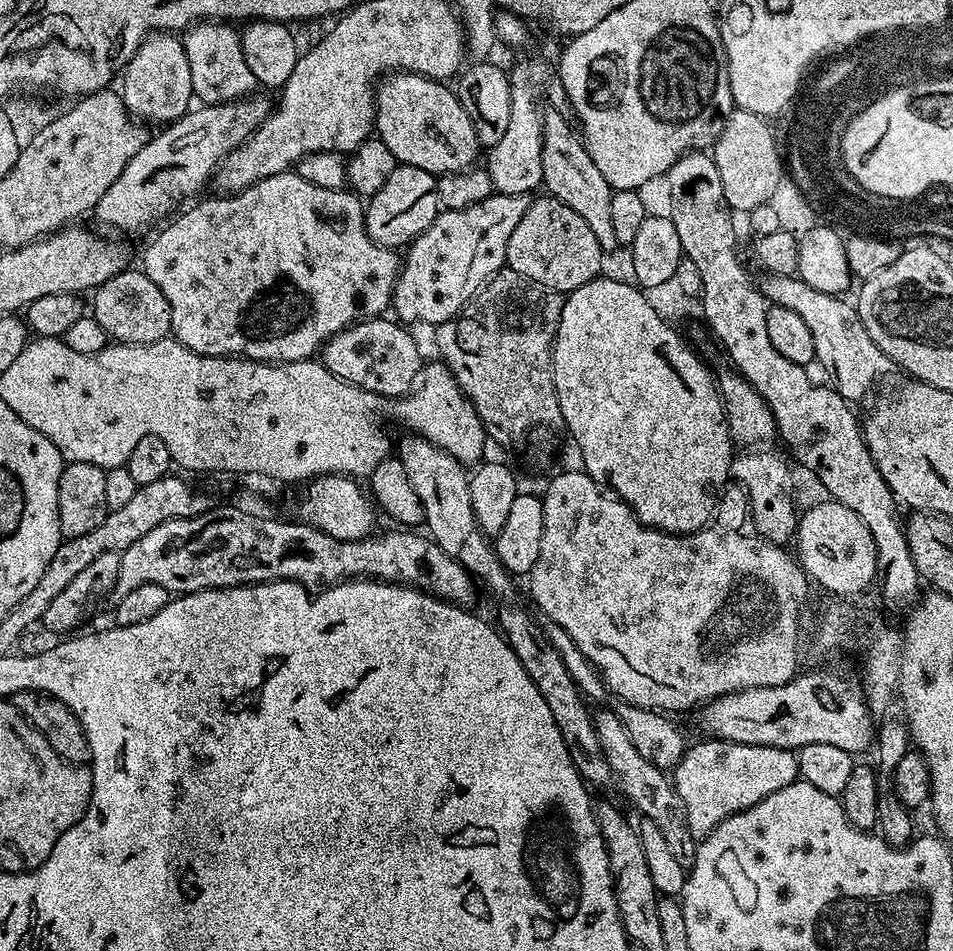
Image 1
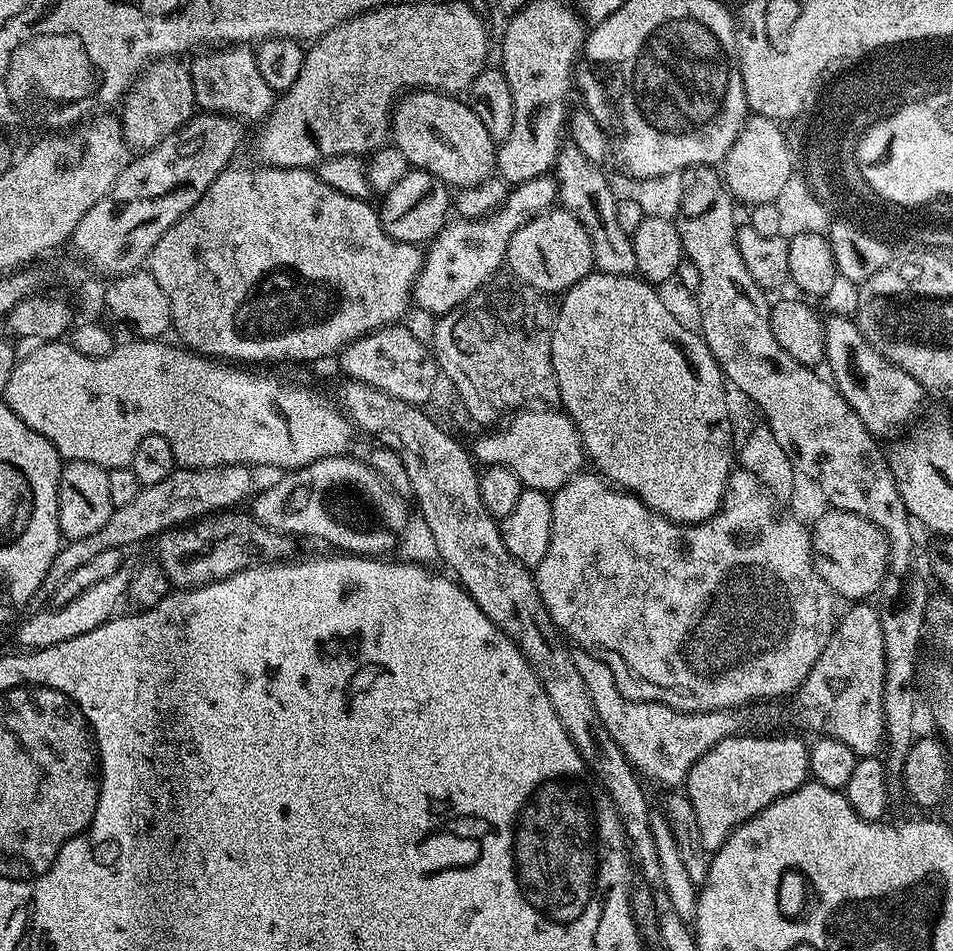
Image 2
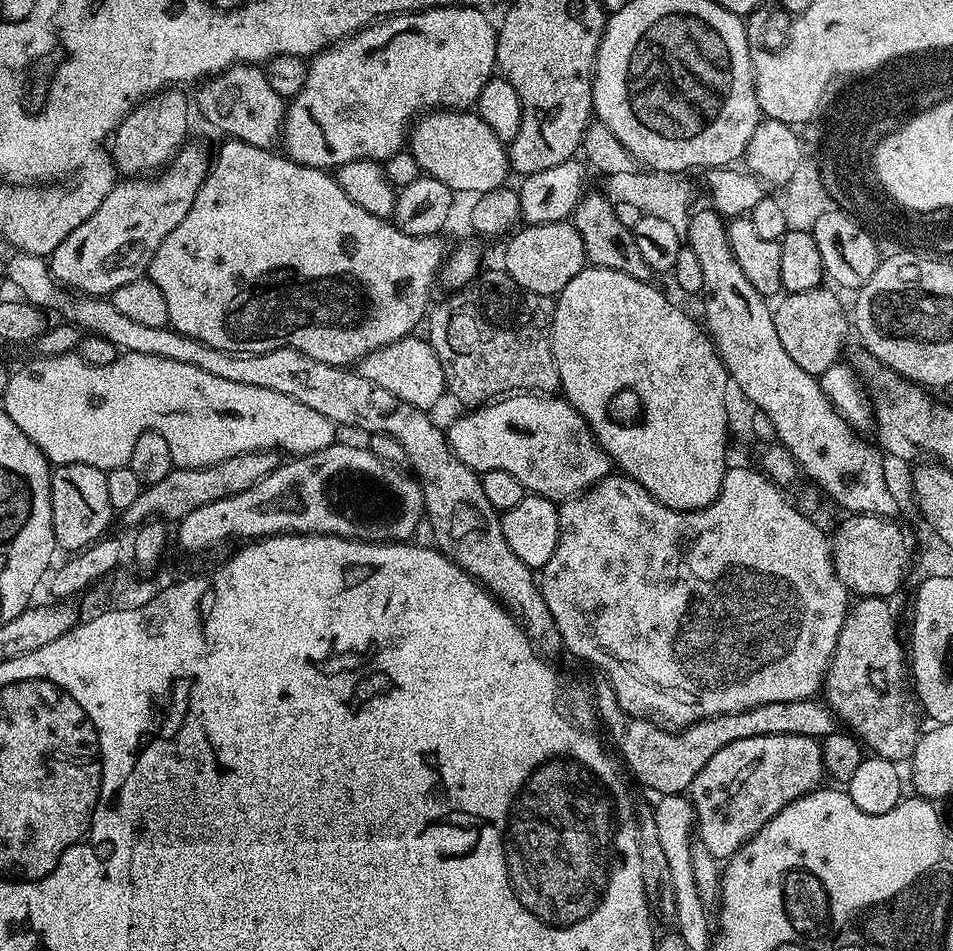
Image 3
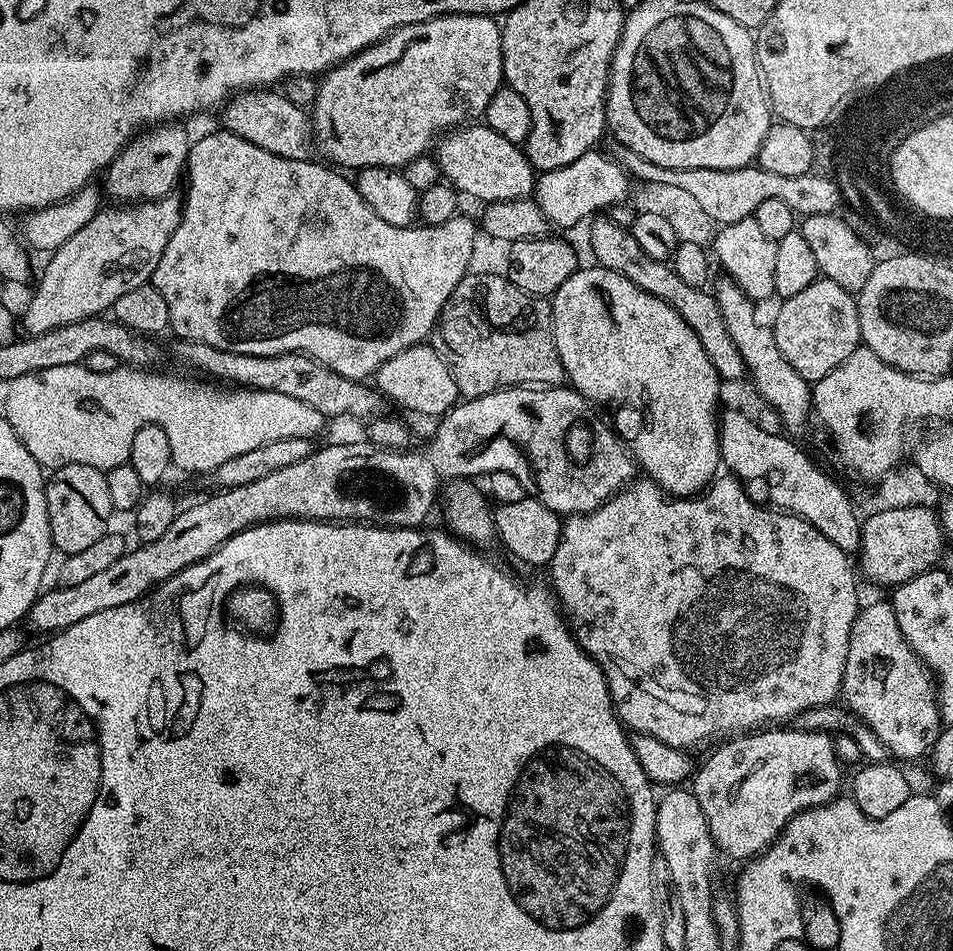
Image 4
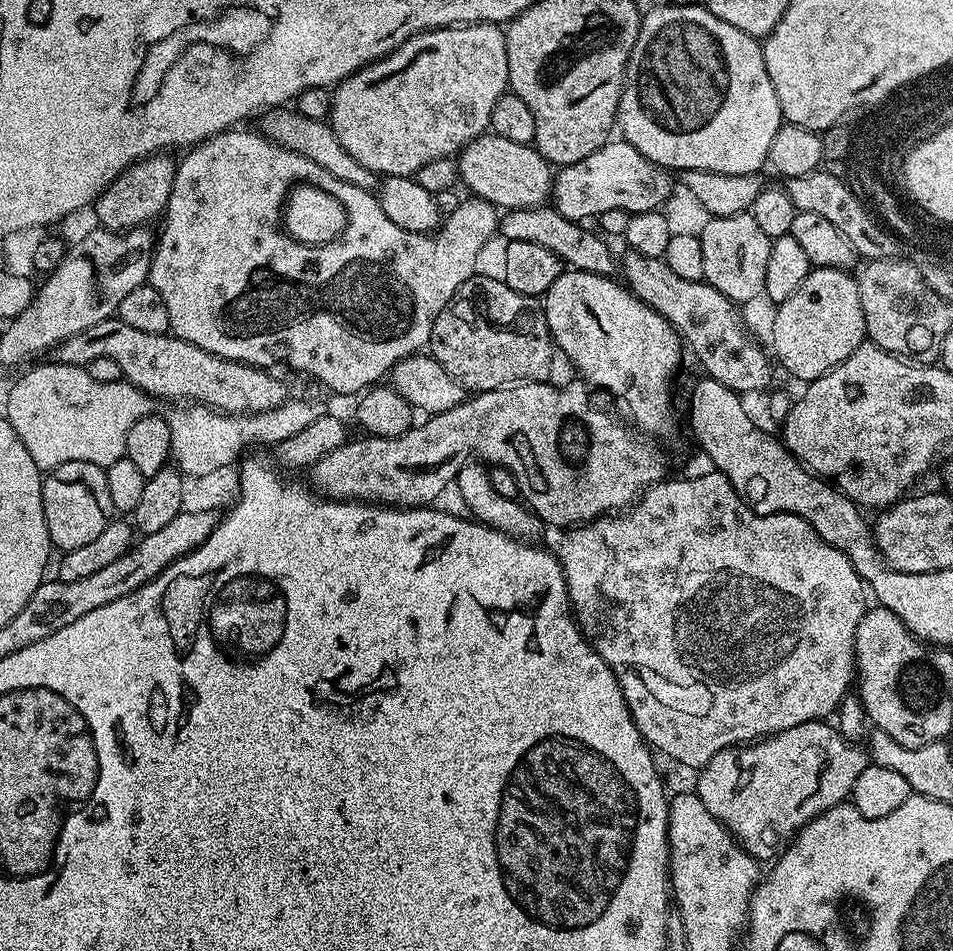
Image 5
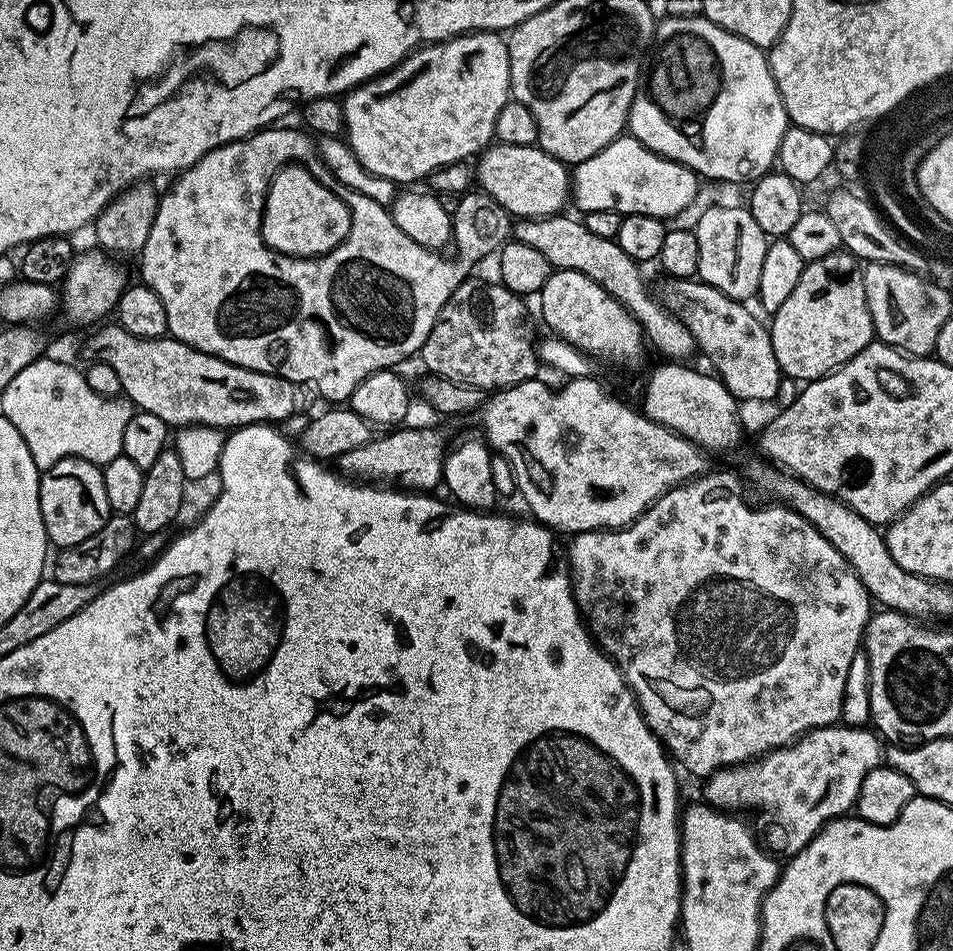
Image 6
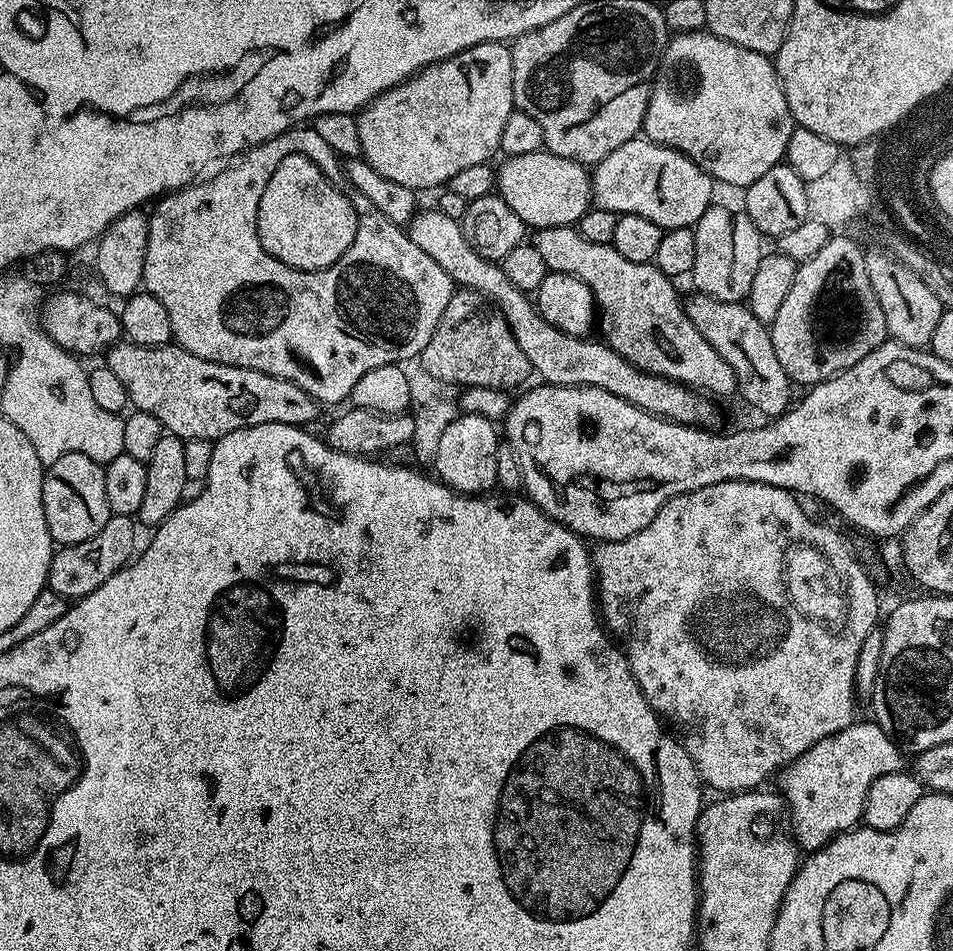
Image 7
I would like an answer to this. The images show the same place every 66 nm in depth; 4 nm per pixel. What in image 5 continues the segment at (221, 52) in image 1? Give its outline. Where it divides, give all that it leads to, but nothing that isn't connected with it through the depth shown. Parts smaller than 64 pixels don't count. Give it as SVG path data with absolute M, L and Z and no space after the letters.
M269 110L259 117L258 124L265 139L273 140L278 146L302 158L308 158L310 162L318 162L318 166L322 166L322 170L326 170L328 177L337 185L350 182L350 186L362 186L369 190L377 187L376 173L366 170L366 166L362 166L357 160L350 158L346 150L342 150L342 144L338 142L335 132L325 121L306 118L295 110Z

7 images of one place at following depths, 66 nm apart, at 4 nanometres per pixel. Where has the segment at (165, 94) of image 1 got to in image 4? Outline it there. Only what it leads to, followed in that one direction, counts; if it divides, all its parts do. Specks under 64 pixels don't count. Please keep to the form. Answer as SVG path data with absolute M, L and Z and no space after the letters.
M164 122L135 136L106 169L102 188L107 199L109 196L116 200L112 202L127 206L133 202L157 200L169 195L179 180L181 183L188 167L190 139L188 140L188 132L182 125L180 122Z

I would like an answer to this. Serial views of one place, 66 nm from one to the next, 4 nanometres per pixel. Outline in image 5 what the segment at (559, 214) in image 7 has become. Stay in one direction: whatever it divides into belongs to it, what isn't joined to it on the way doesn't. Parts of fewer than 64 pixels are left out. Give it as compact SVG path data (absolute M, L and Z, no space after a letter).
M495 134L472 140L459 153L460 180L473 197L496 205L500 210L539 208L554 192L554 168L532 144L510 142Z

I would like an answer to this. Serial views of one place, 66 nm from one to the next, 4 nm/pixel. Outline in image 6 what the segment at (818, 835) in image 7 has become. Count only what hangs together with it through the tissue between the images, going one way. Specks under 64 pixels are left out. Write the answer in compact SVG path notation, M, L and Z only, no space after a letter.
M871 727L868 728L815 728L806 732L799 740L785 748L775 748L758 760L747 764L730 764L719 768L713 776L707 777L703 799L712 807L721 810L740 810L736 808L757 808L776 816L776 825L762 836L769 853L780 858L791 858L799 854L805 846L818 835L824 826L840 816L849 815L856 807L856 799L862 790L862 778L870 770L881 767L882 740Z

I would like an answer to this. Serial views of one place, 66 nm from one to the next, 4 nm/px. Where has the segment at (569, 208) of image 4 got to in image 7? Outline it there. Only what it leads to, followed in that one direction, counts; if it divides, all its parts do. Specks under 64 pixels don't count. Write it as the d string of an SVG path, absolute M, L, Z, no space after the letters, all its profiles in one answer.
M637 138L630 142L622 142L622 146L618 146L618 150L610 150L610 154L606 154L606 158L602 158L591 169L590 175L592 177L592 203L595 207L601 208L604 211L612 211L620 216L626 214L638 214L642 218L650 218L650 222L654 222L659 228L665 230L669 228L692 228L702 218L702 214L706 214L706 210L713 207L714 200L712 200L712 187L714 181L707 172L698 167L691 158L685 156L684 153L677 150L677 148L667 148L661 144L655 144L654 141L647 138Z

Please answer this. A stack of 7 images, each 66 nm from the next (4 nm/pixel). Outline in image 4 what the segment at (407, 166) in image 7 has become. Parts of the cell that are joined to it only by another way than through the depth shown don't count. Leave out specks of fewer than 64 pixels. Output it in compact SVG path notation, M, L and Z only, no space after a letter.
M435 16L426 22L402 26L376 44L364 48L357 56L351 56L348 60L343 60L341 64L336 65L335 68L328 69L327 72L323 73L322 79L319 81L316 90L316 101L310 106L312 134L319 155L321 152L322 155L329 156L329 158L324 158L327 158L333 165L339 166L341 169L352 168L351 170L359 170L380 166L382 168L402 170L410 162L414 162L418 157L425 155L437 143L438 138L461 126L467 126L479 121L483 117L486 108L490 106L490 100L494 98L494 94L505 83L500 30L501 25L490 16Z

